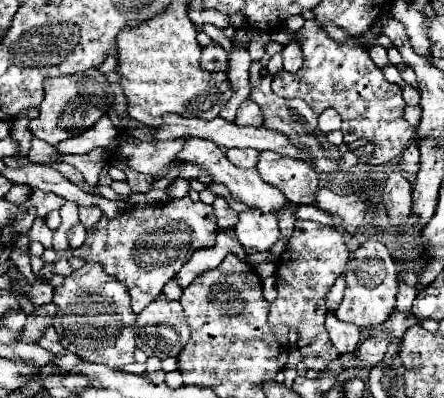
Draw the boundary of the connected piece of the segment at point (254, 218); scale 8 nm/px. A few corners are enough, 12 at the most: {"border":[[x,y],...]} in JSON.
{"border":[[239,213],[233,231],[247,253],[267,251],[279,239],[277,217]]}

